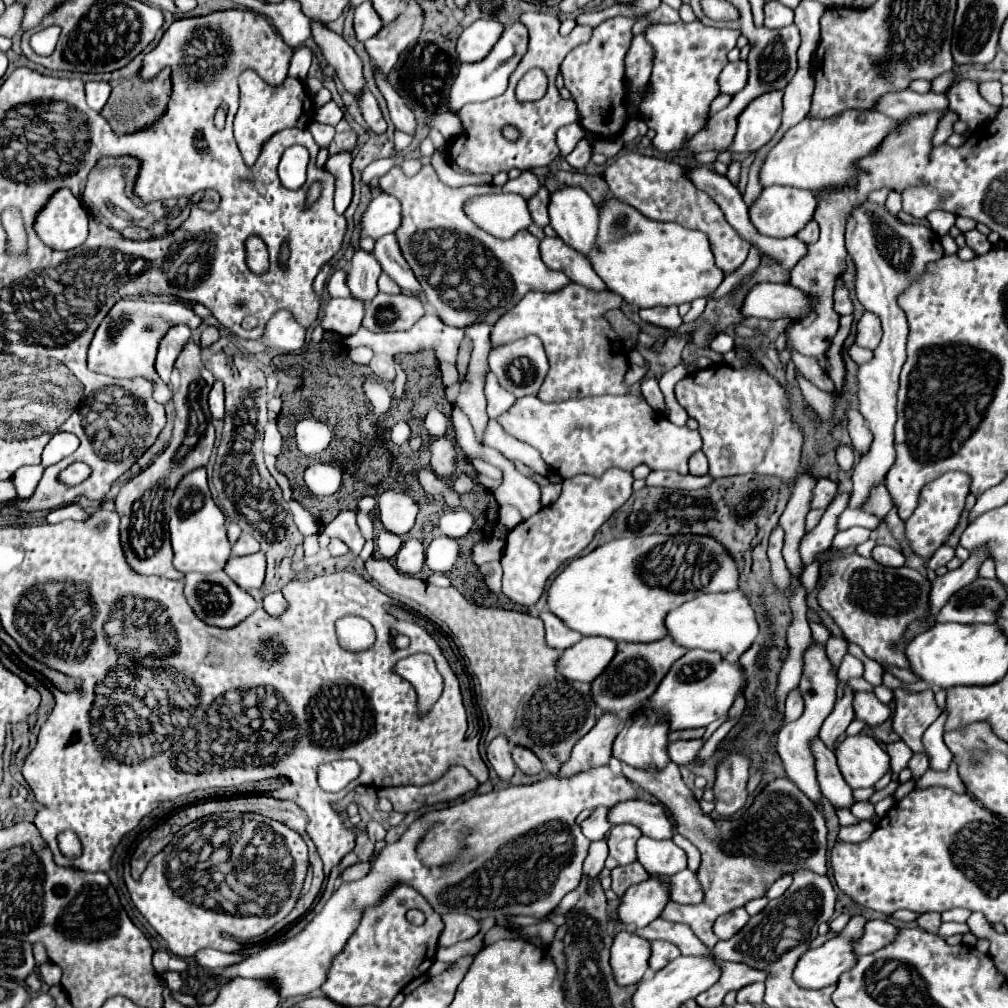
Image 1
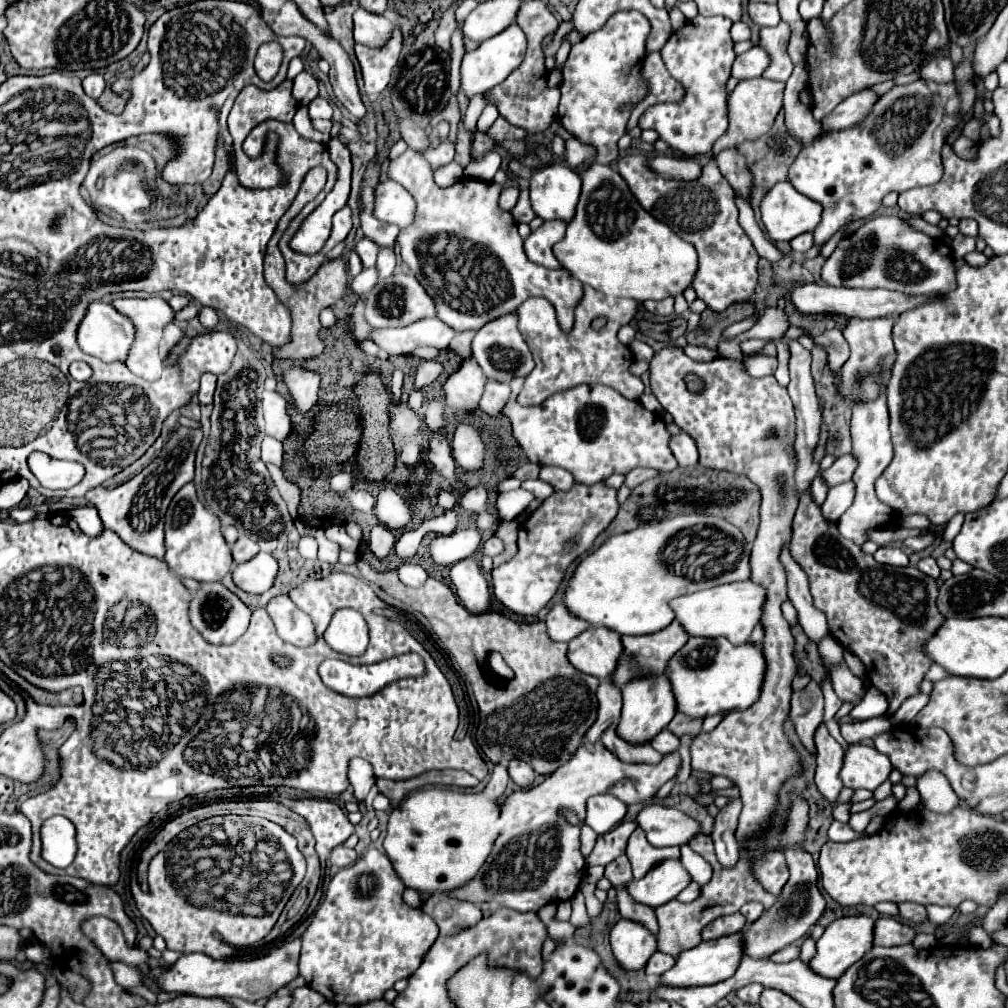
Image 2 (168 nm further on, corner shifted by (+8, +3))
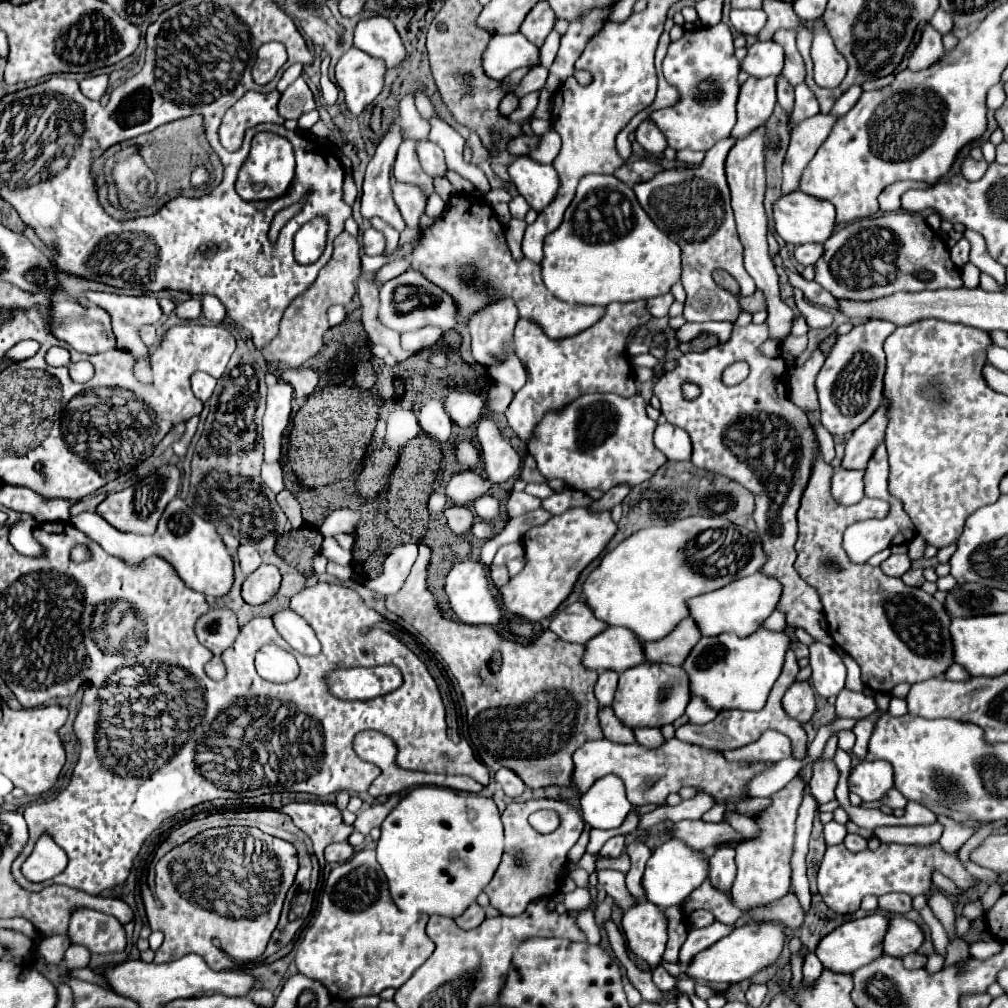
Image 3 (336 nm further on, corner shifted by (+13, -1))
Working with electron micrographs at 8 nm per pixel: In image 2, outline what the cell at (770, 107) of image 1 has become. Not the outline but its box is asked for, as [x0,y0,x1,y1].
[712,77,784,157]

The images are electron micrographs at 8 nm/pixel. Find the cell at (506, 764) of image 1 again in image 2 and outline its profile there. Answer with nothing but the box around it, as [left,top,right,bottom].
[384,763,508,893]

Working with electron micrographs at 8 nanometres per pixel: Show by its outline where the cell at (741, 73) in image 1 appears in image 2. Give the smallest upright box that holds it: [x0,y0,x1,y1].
[732,45,770,81]

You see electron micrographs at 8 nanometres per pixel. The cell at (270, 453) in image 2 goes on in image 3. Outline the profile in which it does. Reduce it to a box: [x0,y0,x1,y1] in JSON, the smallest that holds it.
[261,463,285,493]

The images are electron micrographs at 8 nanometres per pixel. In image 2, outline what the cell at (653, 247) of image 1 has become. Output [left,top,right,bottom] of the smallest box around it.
[554,163,698,303]

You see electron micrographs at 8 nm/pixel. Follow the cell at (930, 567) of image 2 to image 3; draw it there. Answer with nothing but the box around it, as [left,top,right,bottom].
[901,569,925,587]

